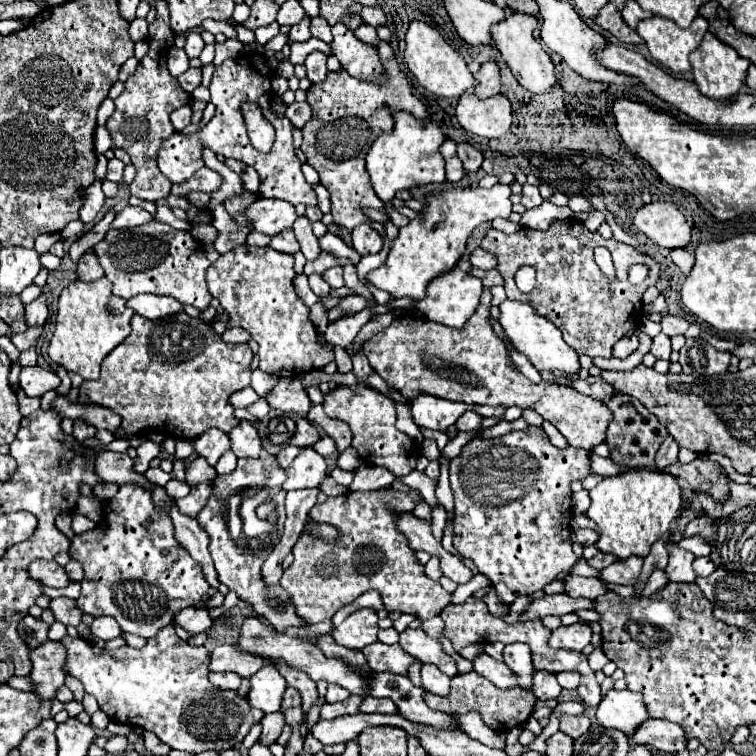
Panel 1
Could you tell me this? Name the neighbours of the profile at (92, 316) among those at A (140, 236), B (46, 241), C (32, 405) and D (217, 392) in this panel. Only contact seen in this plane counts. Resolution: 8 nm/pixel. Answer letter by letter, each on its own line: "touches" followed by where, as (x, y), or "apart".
A: touches (111, 288)
B: apart
C: apart
D: touches (113, 350)

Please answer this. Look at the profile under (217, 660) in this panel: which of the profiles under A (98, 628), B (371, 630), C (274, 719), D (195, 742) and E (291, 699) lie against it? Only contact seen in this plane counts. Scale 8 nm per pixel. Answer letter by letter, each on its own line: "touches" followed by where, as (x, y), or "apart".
A: apart
B: apart
C: apart
D: touches (209, 662)
E: apart

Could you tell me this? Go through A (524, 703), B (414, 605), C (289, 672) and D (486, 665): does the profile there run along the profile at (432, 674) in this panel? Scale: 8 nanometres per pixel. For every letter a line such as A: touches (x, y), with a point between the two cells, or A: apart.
A: touches (439, 694)
B: apart
C: apart
D: apart

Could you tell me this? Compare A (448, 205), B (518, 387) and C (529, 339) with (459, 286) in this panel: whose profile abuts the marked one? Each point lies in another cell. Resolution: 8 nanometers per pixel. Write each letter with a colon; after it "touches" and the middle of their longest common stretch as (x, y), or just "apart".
A: touches (433, 280)
B: touches (451, 326)
C: apart

